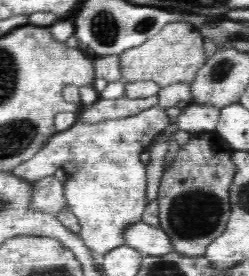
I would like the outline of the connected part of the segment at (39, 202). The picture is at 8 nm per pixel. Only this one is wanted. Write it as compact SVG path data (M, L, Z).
M59 174L45 176L34 182L34 200L32 200L32 209L42 209L48 214L54 214L63 209L66 205L66 199L63 194L64 183Z

